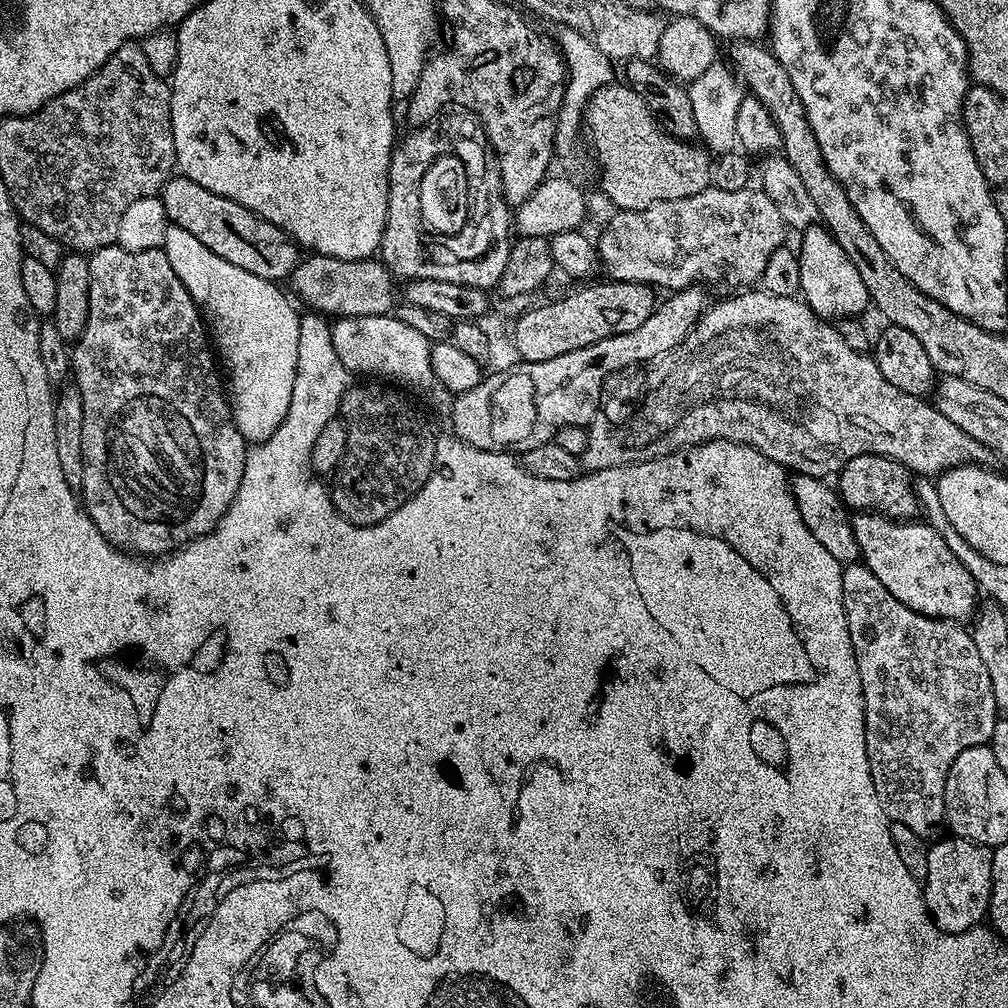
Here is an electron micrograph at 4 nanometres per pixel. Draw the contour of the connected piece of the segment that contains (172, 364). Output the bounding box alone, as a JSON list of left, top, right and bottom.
[70,243,246,558]

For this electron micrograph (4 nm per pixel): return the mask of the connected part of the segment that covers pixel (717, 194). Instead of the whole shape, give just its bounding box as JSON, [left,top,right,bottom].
[596,186,785,290]

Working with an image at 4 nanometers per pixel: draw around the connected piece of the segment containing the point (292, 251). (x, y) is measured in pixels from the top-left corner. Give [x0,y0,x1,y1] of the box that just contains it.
[162,174,302,281]

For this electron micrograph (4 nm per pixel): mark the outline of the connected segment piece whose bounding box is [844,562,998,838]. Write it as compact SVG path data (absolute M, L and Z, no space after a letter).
M863 562L844 568L844 609L864 687L868 757L873 773L878 774L888 815L895 823L910 826L914 834L939 837L946 828L944 791L954 758L967 748L987 745L994 734L998 709L986 662L982 662L972 633L963 623L915 612L894 598Z

